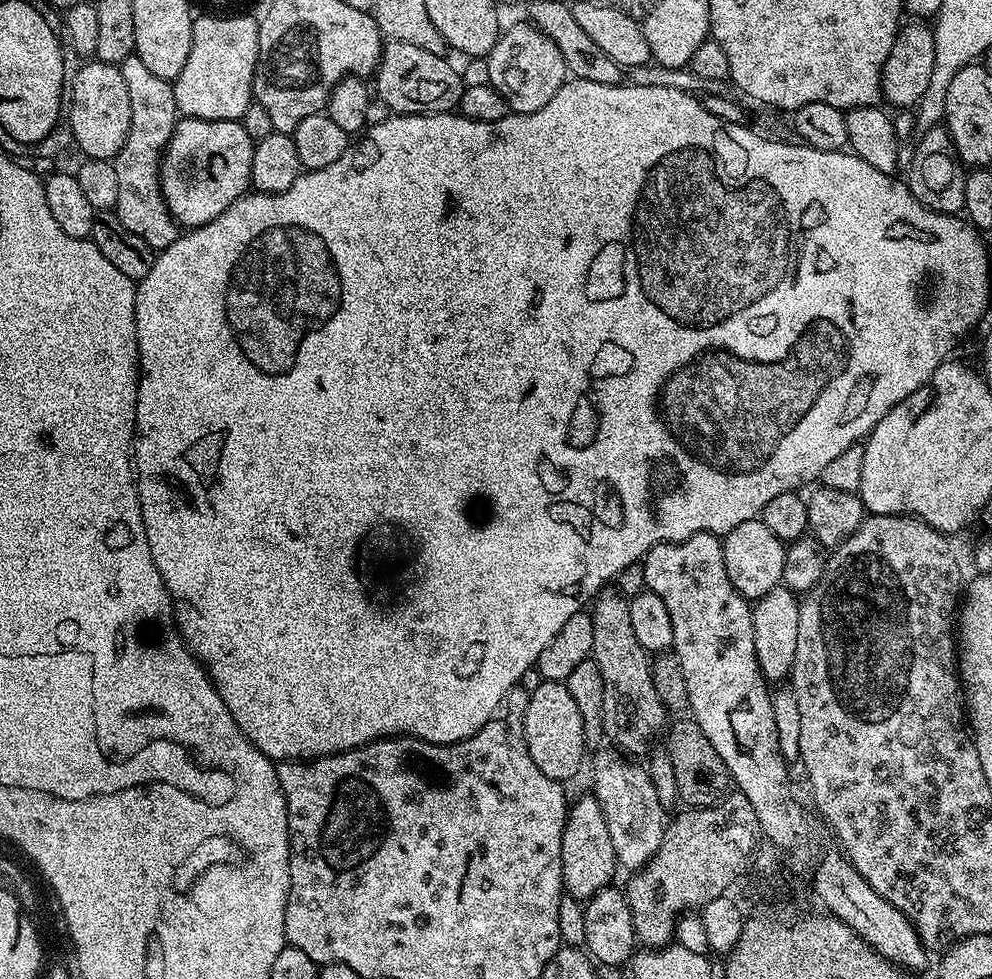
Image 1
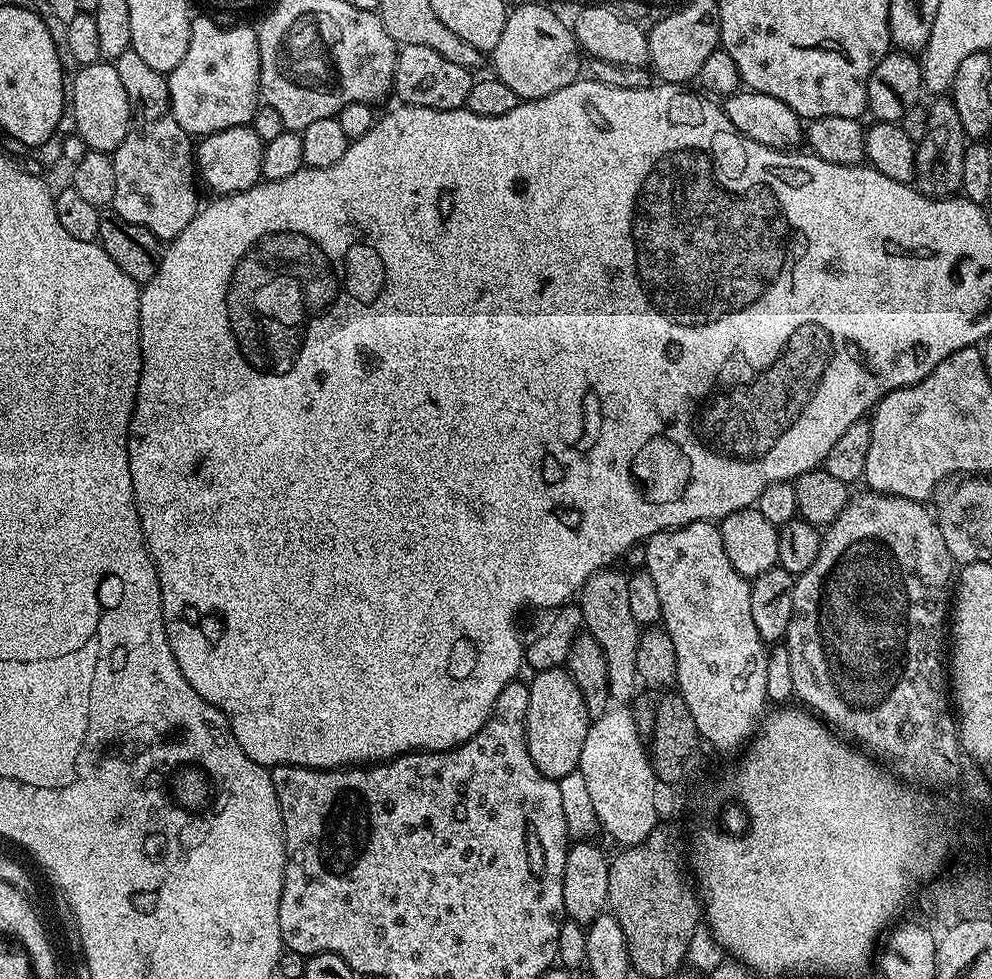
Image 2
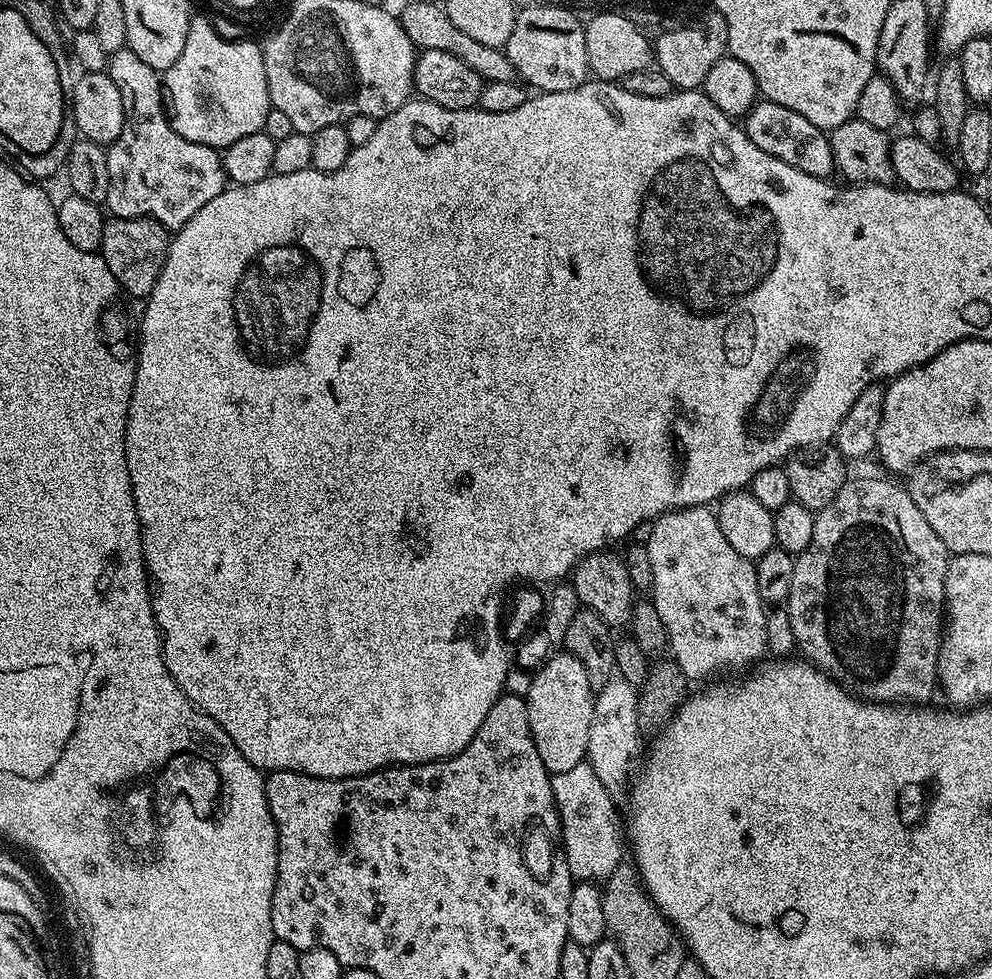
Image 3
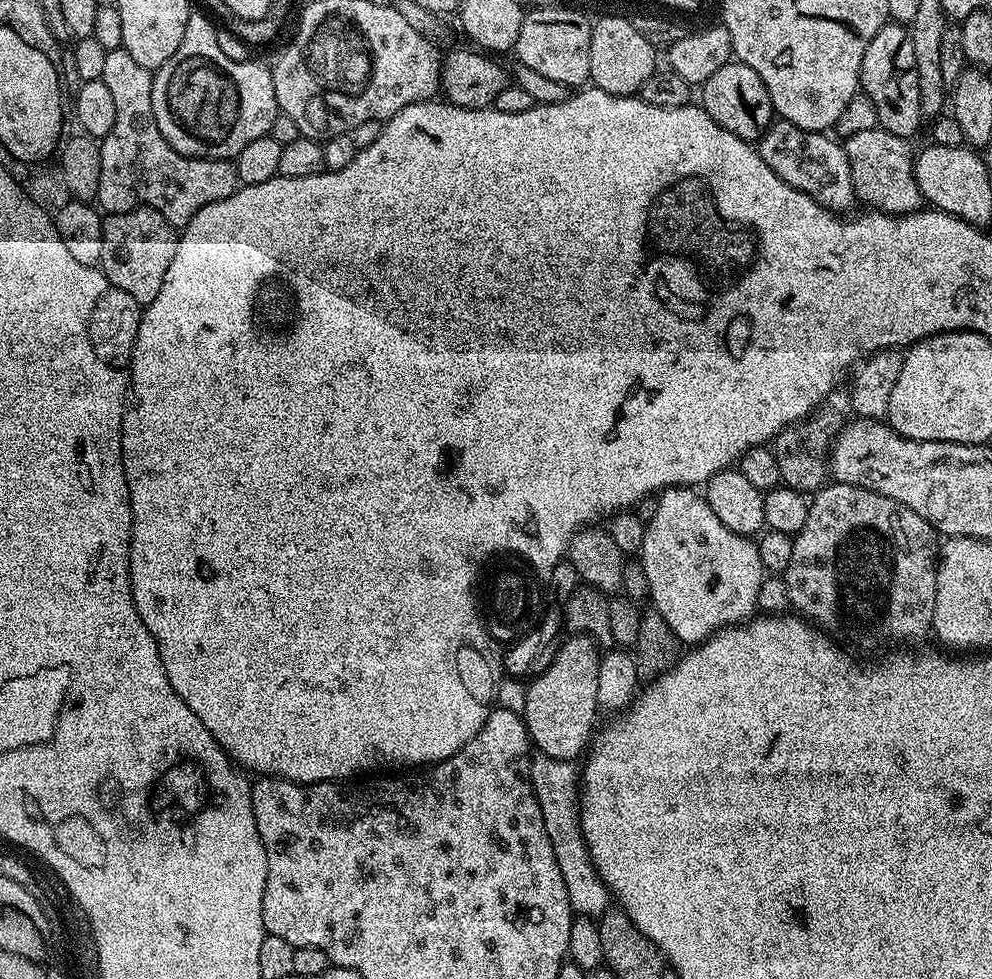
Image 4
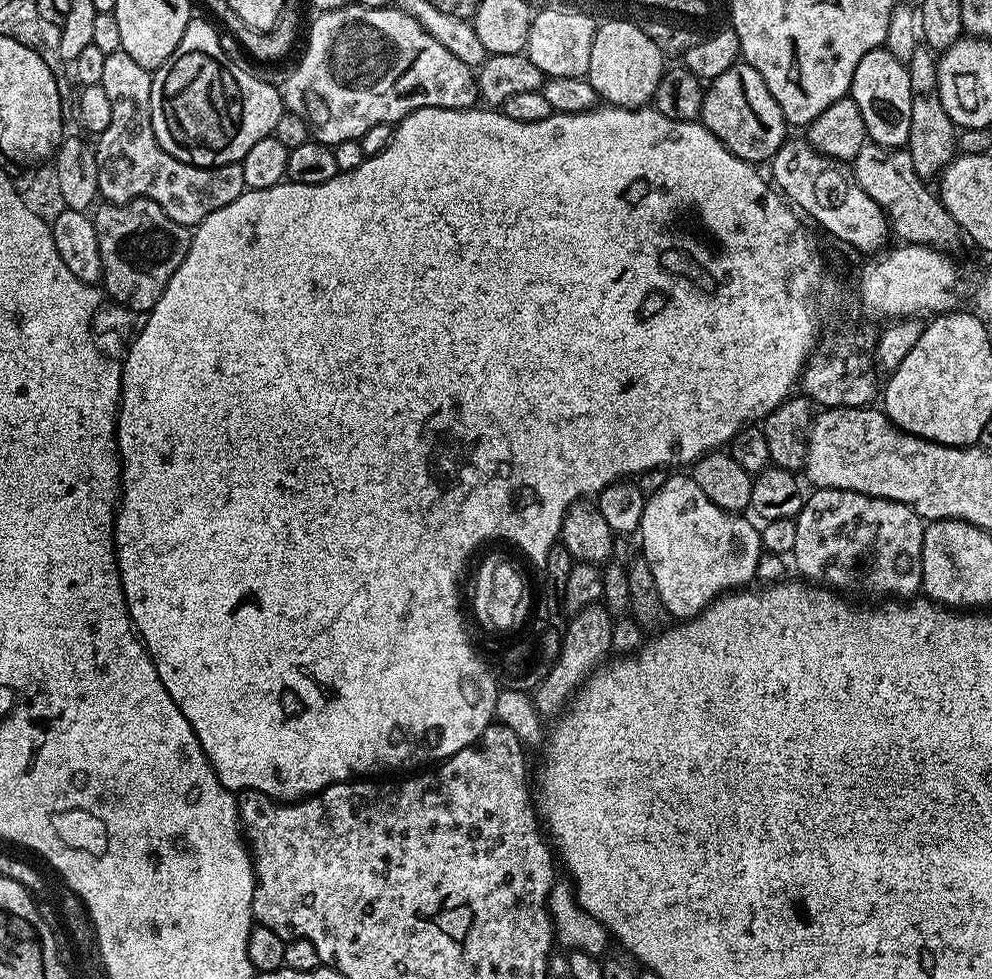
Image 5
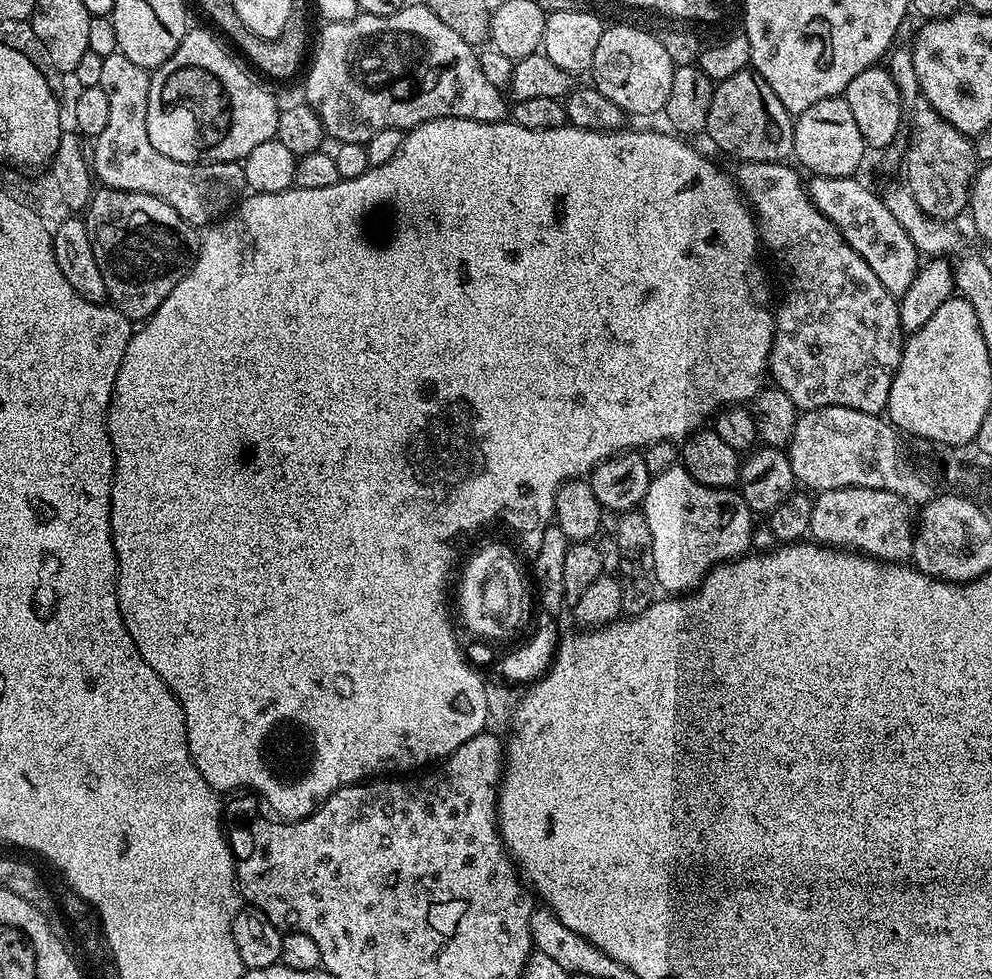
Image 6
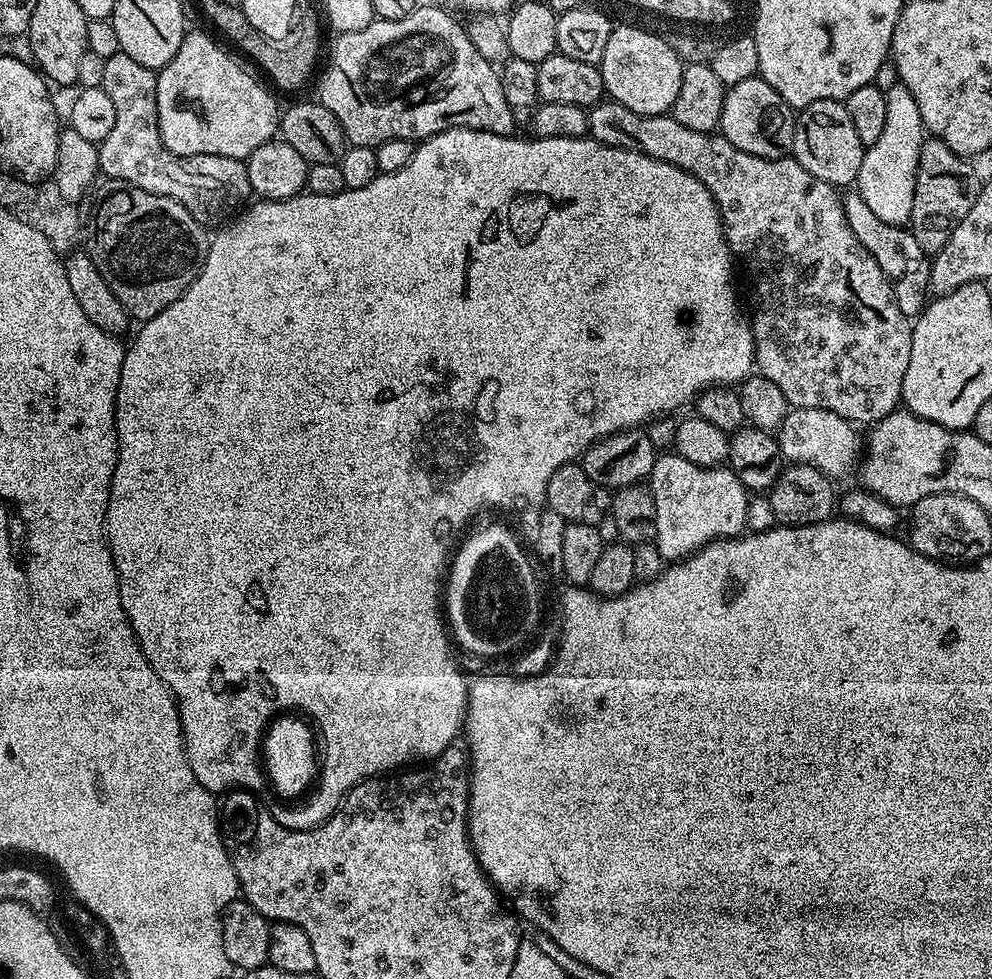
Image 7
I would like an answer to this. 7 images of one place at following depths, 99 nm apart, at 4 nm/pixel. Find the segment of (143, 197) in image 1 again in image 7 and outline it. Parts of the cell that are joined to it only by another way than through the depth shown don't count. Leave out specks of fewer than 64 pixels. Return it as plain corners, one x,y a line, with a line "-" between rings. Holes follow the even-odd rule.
121,51
114,54
114,58
105,60
104,65
106,70
102,82
106,94
110,94
110,102
114,102
114,127
98,146
100,172
103,175
106,174
105,177
108,180
118,180
121,184
131,184
134,188
141,188
150,194
165,196
182,206
186,206
186,210
190,210
190,214
199,224
205,226
223,225
253,195
247,163
214,154
176,156
170,150
166,150
158,130
157,69
142,66
142,62
137,62
135,58
130,58
130,54

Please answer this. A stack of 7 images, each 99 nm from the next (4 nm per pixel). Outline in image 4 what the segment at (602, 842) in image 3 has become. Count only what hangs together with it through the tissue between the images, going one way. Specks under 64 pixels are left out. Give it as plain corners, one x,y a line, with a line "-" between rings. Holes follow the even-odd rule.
537,751
532,758
530,778
536,801
542,810
542,822
546,822
546,834
550,834
550,846
554,846
554,862
558,862
562,882
566,882
566,894
573,913
577,917
603,916
610,908
610,893
594,866
592,855
588,853
580,825
581,769
573,761
550,758

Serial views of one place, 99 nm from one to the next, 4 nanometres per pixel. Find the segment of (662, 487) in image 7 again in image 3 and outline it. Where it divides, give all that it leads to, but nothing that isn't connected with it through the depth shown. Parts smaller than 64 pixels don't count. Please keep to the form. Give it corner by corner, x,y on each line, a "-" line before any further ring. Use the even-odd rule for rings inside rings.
711,507
677,508
675,512
657,516
646,547
650,554
650,567
654,570
650,599
657,607
668,635
671,659
675,660
689,682
707,681
731,668
747,669
763,657
760,655
765,655
768,612
758,594
755,563
742,558
742,554
726,542
726,534
722,534
722,526
718,526
716,513

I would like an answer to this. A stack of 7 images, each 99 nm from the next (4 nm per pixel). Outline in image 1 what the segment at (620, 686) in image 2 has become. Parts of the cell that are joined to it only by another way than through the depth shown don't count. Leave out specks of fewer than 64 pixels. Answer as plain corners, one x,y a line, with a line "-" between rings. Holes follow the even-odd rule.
609,586
596,593
590,604
590,615
594,622
591,659
595,660
598,670
602,670
602,686
606,694
605,737
629,757
643,757
653,747
652,739
660,731
661,735
666,728
666,709
654,688
649,653
638,646
638,638
634,638
634,629
630,623
628,600
615,587

